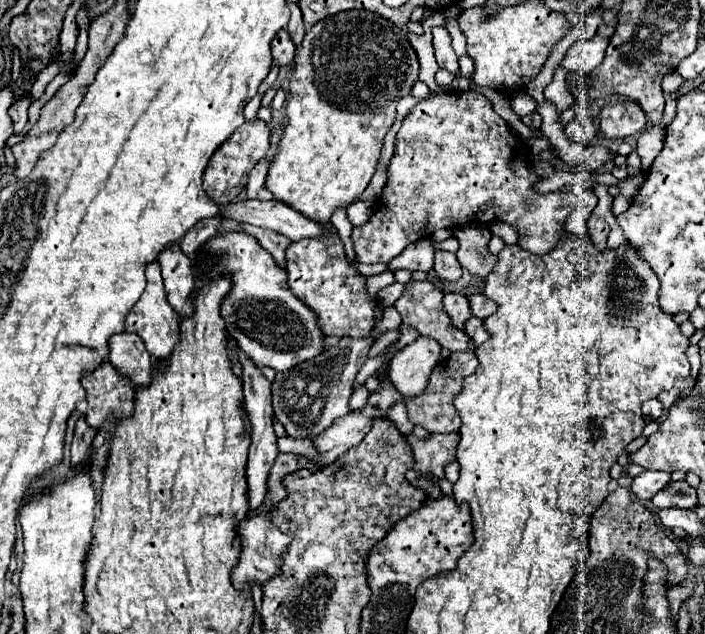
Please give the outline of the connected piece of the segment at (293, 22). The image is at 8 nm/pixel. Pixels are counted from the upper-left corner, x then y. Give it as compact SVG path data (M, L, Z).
M289 3L289 9L291 9L291 19L289 19L289 25L287 25L287 31L293 39L293 43L299 47L301 45L301 39L305 35L305 25L303 25L303 17L301 17L301 9L297 3Z

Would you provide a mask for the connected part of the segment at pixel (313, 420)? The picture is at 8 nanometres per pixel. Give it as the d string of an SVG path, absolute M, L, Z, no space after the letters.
M373 331L361 339L341 339L335 347L329 347L323 355L303 361L293 369L281 371L273 379L273 409L275 417L283 423L287 433L295 439L303 439L311 433L325 431L337 417L349 413L349 397L353 379L359 367L367 361L367 353L375 341Z

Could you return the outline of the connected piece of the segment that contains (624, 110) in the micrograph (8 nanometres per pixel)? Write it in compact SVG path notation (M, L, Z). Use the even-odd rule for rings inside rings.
M617 101L605 105L599 113L599 131L609 139L623 139L645 129L647 117L635 101Z

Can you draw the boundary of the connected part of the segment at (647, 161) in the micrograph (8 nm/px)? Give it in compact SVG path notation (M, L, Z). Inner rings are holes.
M651 125L641 133L641 137L637 141L637 153L641 157L643 171L649 169L649 165L655 161L657 153L661 152L663 141L665 141L665 130L657 125Z

